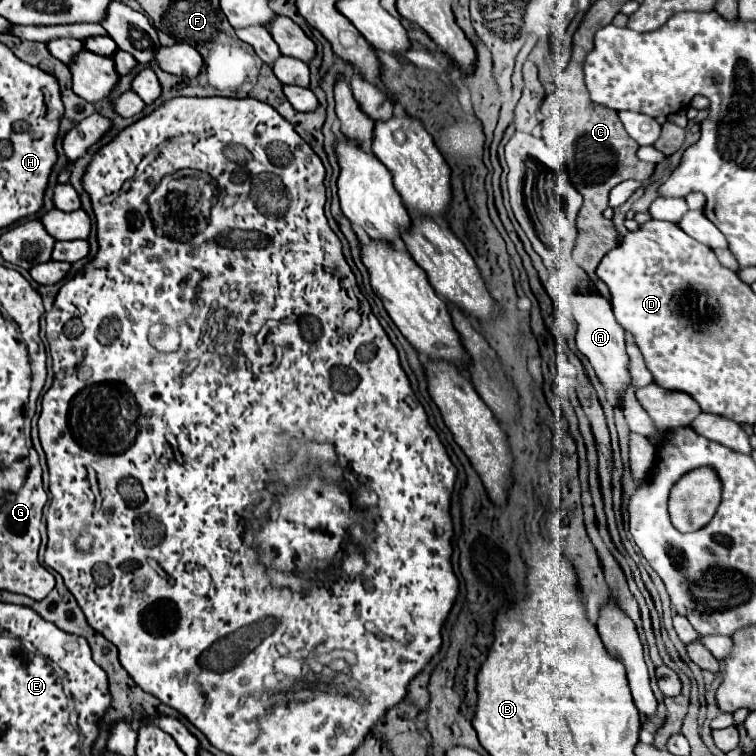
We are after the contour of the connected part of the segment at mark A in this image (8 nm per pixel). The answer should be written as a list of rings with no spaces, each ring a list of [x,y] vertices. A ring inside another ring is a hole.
[[[573,292],[571,294],[573,318],[577,322],[577,348],[589,358],[599,380],[607,392],[617,394],[619,398],[629,390],[629,356],[625,352],[625,330],[617,324],[611,304],[599,292]]]

